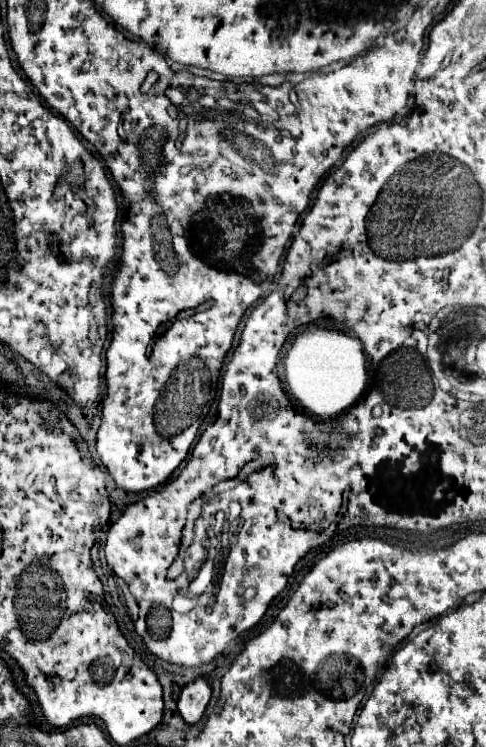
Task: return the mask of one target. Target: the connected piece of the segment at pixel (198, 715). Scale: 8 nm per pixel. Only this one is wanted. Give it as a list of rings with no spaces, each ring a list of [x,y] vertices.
[[[198,678],[196,682],[182,688],[182,694],[178,700],[178,710],[186,724],[192,726],[202,720],[204,710],[210,700],[210,694],[212,694],[212,690],[204,678]]]

